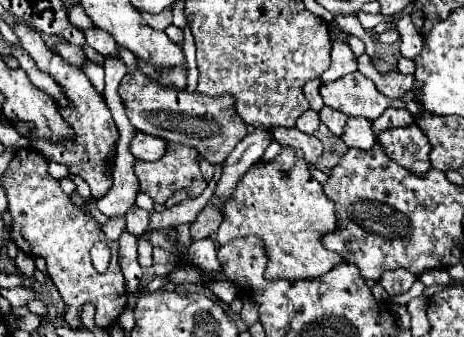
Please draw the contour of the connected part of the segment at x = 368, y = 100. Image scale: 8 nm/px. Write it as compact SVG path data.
M358 71L322 85L320 95L328 107L338 109L348 117L364 117L368 121L380 117L388 107L406 108L402 100L384 97L376 85Z

